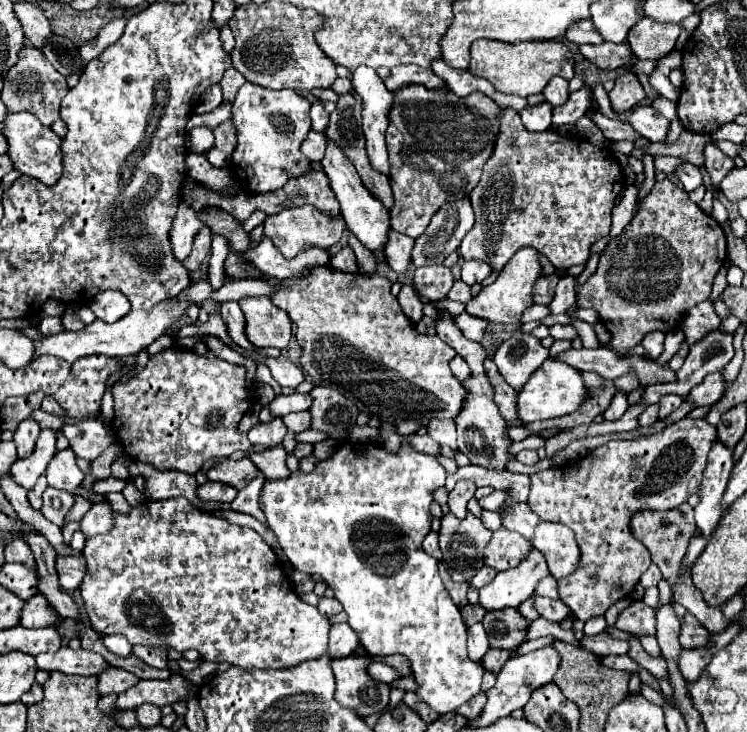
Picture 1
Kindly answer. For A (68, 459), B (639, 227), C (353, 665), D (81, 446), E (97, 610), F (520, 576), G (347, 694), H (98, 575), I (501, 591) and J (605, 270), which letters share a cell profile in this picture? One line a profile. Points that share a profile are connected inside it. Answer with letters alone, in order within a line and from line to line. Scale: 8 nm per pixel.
A
B J
C G
D
E H
F I

